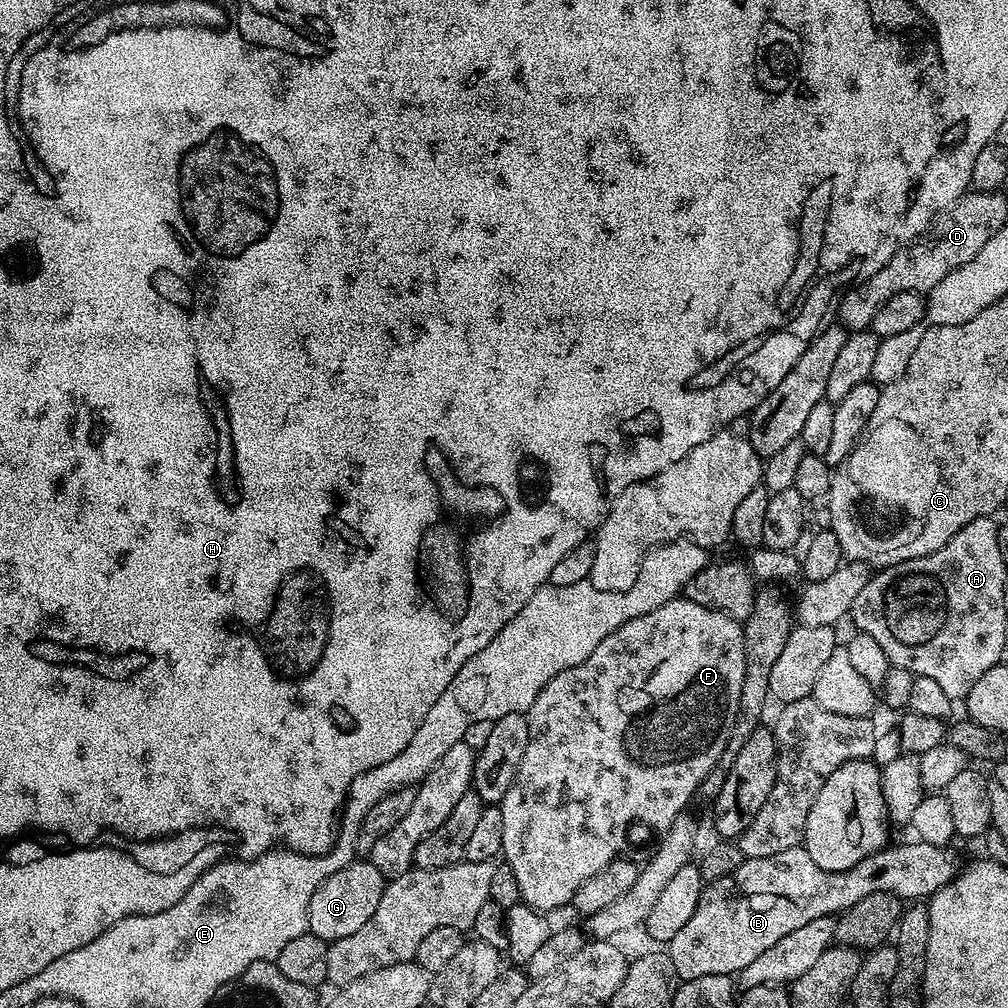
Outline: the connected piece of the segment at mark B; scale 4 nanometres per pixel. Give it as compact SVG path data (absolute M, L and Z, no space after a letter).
M915 843L885 846L873 856L867 856L862 862L841 872L822 870L822 866L816 865L814 858L810 858L810 854L802 846L782 850L782 854L770 854L766 858L745 858L742 866L734 870L734 874L726 874L726 878L705 883L704 893L698 898L698 906L694 906L690 922L686 922L686 926L682 926L682 930L678 930L678 934L674 934L672 941L666 945L677 977L685 981L706 974L739 974L746 966L750 966L750 962L754 962L754 958L758 958L758 954L770 950L774 942L786 938L786 934L806 926L806 922L814 922L814 918L835 917L854 906L854 902L862 902L866 894L889 892L904 902L920 902L930 898L956 876L956 856L948 852L952 850L938 844Z

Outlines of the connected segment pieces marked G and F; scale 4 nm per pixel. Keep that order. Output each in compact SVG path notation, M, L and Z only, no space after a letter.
M360 858L342 870L330 874L314 890L308 907L308 931L326 941L346 938L362 930L364 923L374 914L384 893L386 878L367 859Z
M677 598L658 606L658 610L650 610L650 614L642 614L626 622L618 630L602 638L602 642L598 642L594 654L590 654L586 662L570 670L562 670L562 674L552 678L538 694L534 706L526 713L530 726L530 742L526 742L522 766L518 766L518 774L510 790L506 790L506 798L498 806L502 814L502 860L517 878L523 903L545 914L552 914L555 908L567 905L578 886L586 882L586 878L594 878L594 874L601 872L607 864L623 853L620 851L624 848L624 839L628 836L628 823L631 820L653 828L656 834L670 830L674 818L682 815L688 803L693 803L697 786L702 782L702 778L706 778L706 774L710 774L714 762L718 762L718 754L722 754L726 746L726 738L730 738L730 730L738 714L743 673L744 629L741 621L687 598Z

